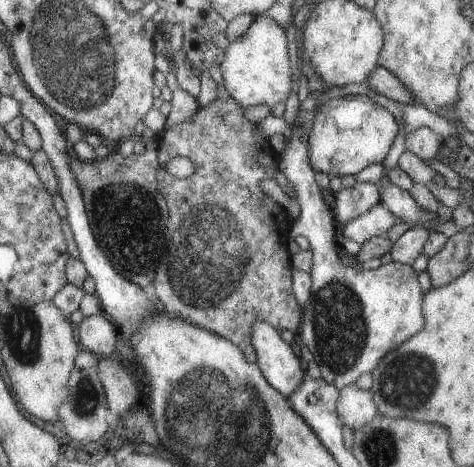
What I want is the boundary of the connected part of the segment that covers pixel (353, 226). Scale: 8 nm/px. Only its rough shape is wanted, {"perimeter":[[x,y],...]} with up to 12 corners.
{"perimeter":[[379,202],[348,220],[341,234],[362,242],[397,222]]}

